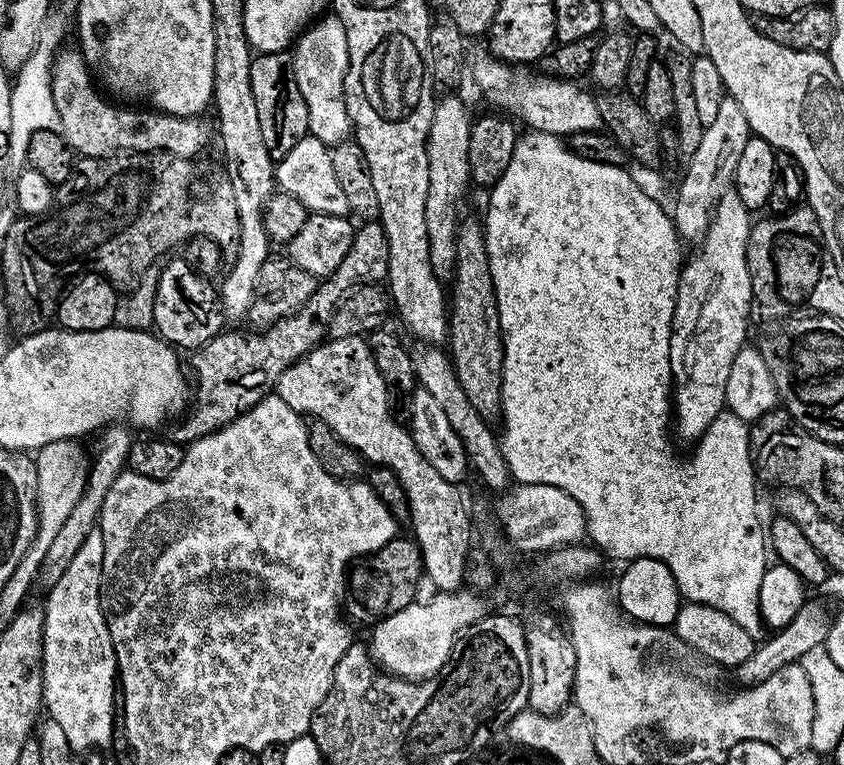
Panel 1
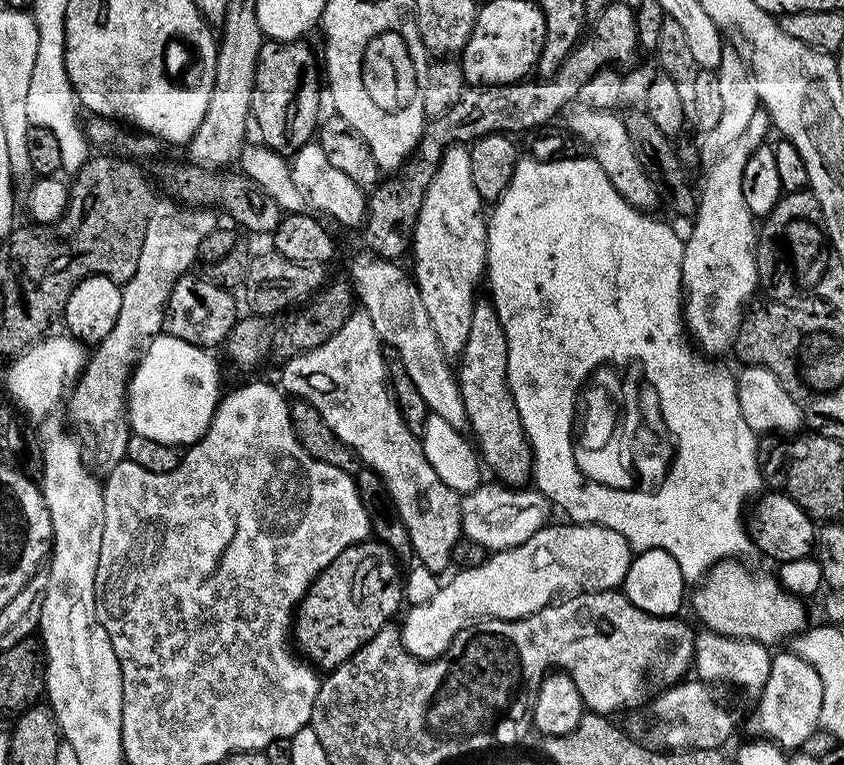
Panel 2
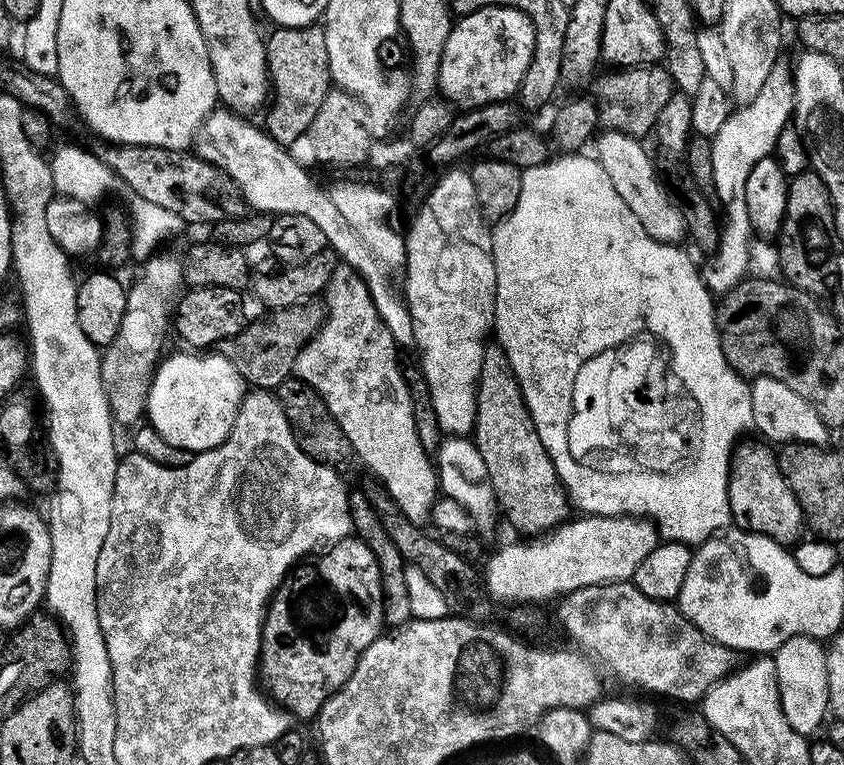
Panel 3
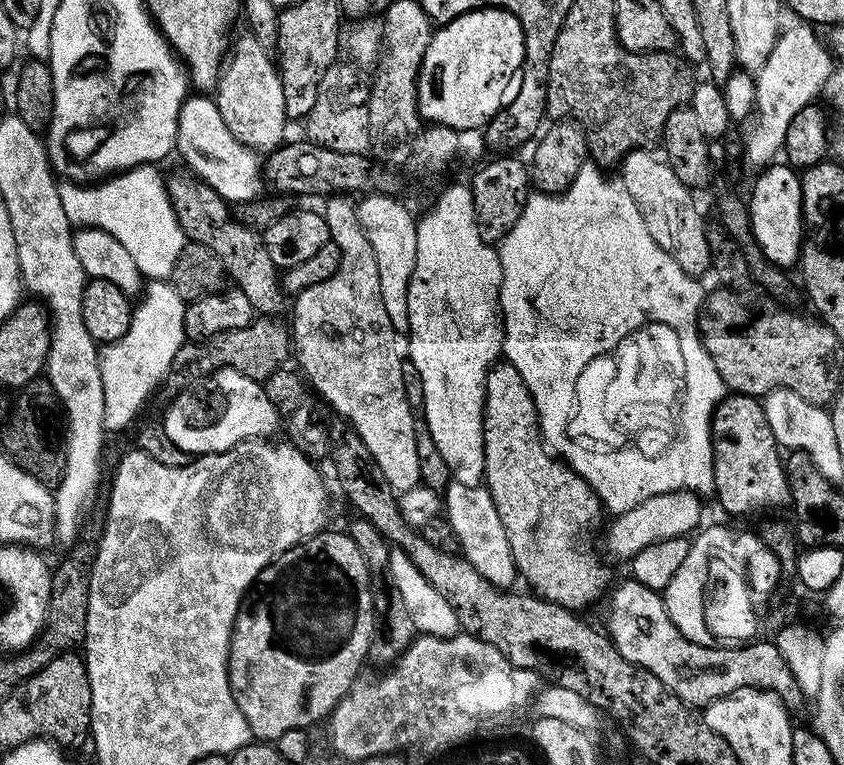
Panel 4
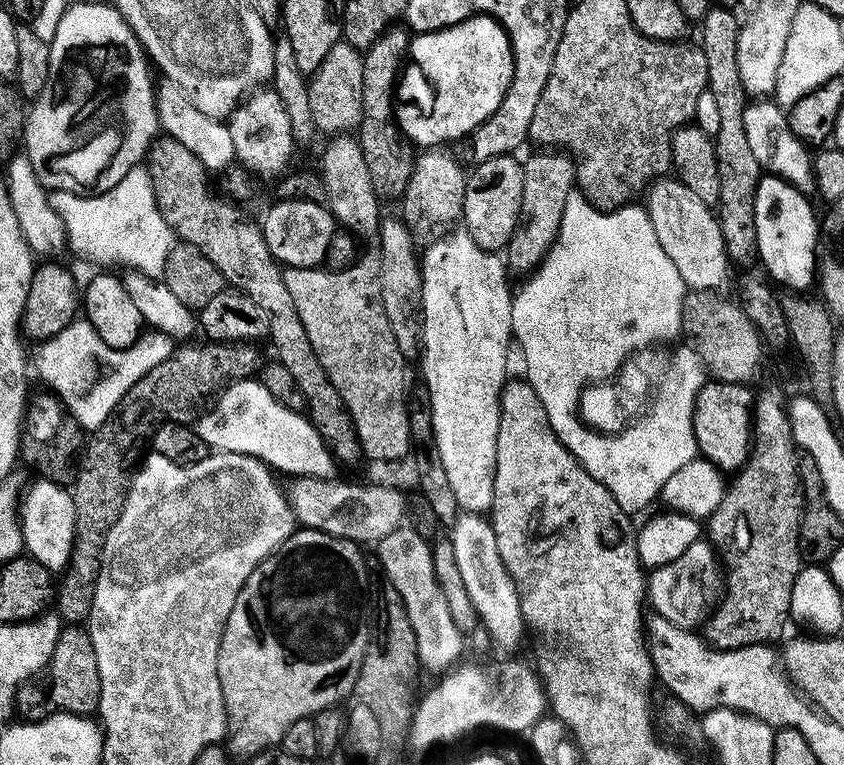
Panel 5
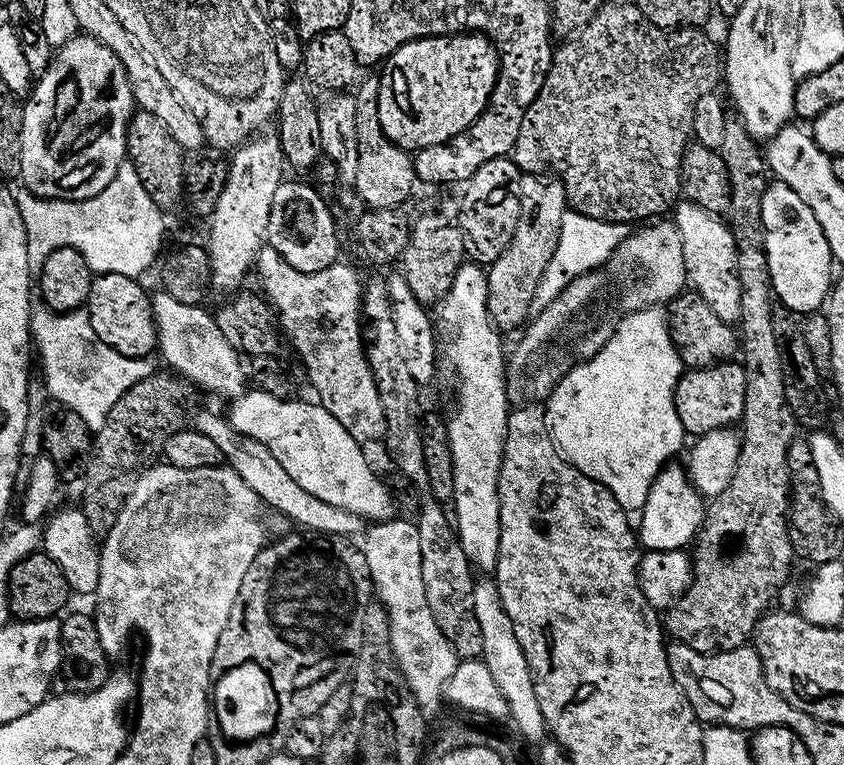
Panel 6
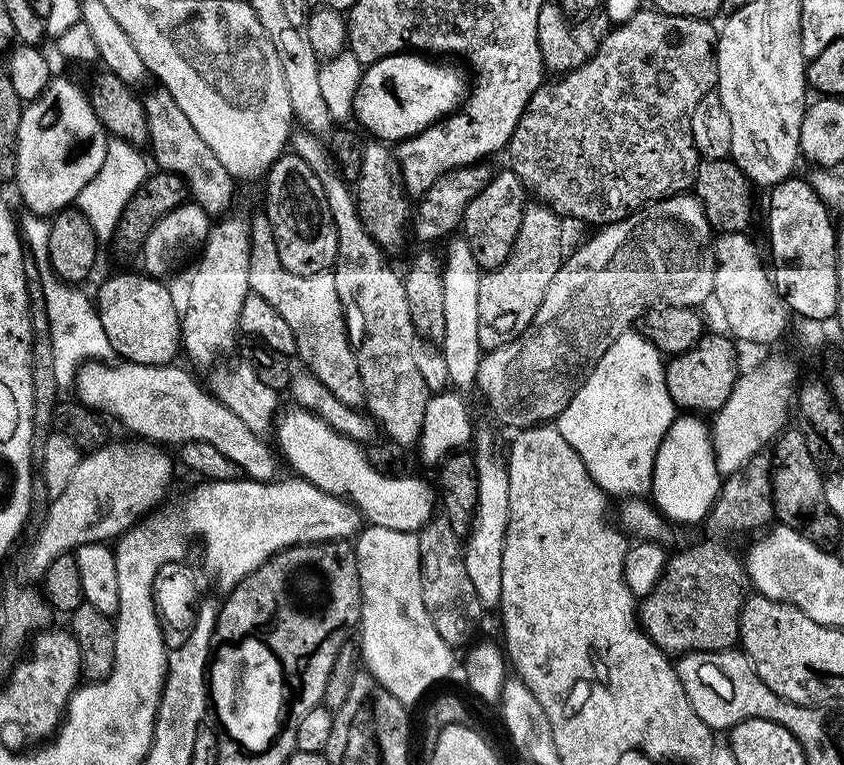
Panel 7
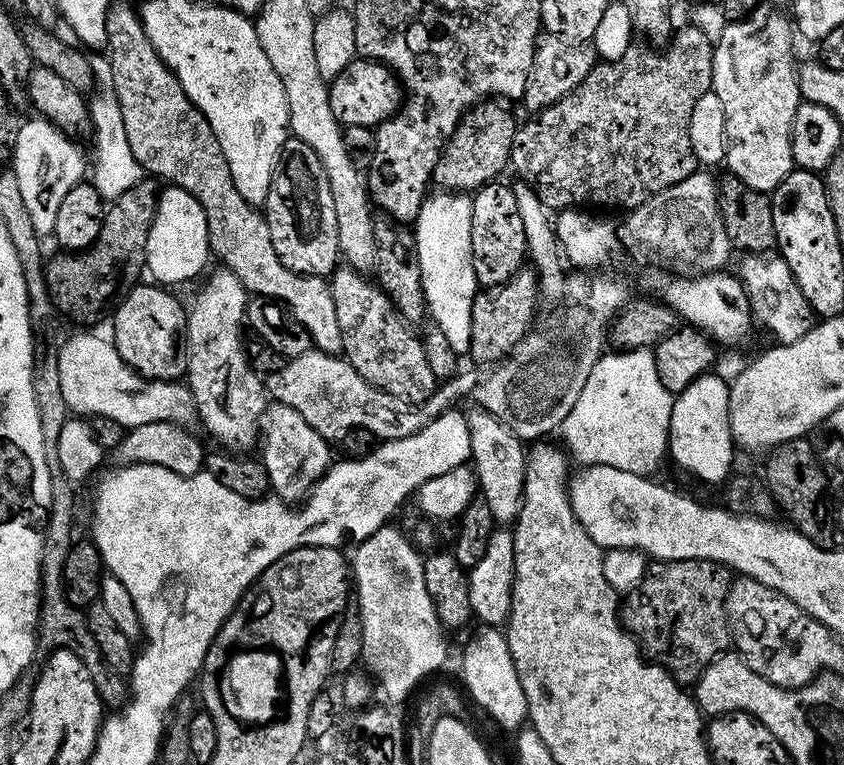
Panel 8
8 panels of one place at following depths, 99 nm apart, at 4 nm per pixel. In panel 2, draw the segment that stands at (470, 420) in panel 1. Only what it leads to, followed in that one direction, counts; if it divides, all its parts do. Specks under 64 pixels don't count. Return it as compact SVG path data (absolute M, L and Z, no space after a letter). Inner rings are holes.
M375 254L363 255L349 262L347 275L359 307L370 314L374 330L378 330L381 344L402 358L402 366L406 366L406 374L410 374L414 386L418 386L418 394L422 394L429 413L446 418L450 426L467 429L468 415L462 402L460 381L453 365L452 368L448 365L451 364L449 357L438 342L438 334L434 334L434 326L430 326L430 314L426 314L426 306L422 306L422 294L416 289L415 279L405 269L404 273L397 261L384 260Z

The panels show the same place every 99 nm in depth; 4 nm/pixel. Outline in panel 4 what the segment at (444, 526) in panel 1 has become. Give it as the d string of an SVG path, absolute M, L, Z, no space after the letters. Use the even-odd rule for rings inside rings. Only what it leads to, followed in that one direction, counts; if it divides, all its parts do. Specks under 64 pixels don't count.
M337 194L329 197L325 204L322 215L327 223L329 239L343 250L341 265L328 281L295 293L293 300L296 301L290 304L290 336L294 341L294 356L300 359L299 371L306 377L317 397L325 405L328 403L336 411L335 415L347 421L352 431L359 434L362 442L366 442L366 450L370 450L374 462L378 462L382 474L386 474L386 482L390 482L397 493L403 494L420 484L420 475L418 446L414 446L414 422L417 417L406 402L406 390L402 382L402 366L405 361L401 349L400 352L396 349L398 333L386 315L382 286L378 282L378 262L362 230L355 201L349 195Z

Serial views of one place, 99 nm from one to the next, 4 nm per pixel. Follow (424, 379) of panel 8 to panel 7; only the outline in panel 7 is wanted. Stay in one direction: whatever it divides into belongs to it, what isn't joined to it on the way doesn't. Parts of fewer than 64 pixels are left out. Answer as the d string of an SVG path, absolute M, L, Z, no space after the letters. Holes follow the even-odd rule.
M293 131L291 151L318 174L330 214L336 223L338 250L331 269L334 286L338 286L338 300L342 302L348 341L354 350L358 374L364 387L364 404L367 411L400 448L417 443L426 418L429 391L418 370L418 337L414 318L410 318L410 302L406 302L406 286L401 273L388 265L389 257L378 247L374 238L362 226L356 209L356 198L350 184L334 167L325 145L319 144L317 133Z

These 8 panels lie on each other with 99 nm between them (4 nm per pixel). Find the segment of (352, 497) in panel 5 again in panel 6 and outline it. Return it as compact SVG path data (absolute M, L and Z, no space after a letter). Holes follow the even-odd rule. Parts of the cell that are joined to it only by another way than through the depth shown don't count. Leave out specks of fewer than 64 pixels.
M216 412L198 413L194 420L194 427L200 432L205 432L218 445L218 450L222 450L225 461L242 478L242 482L246 482L246 486L250 486L250 490L254 490L254 494L260 496L265 505L270 504L278 511L285 512L290 519L297 520L306 527L303 529L311 530L316 534L349 538L355 537L356 531L357 533L361 531L360 517L338 506L330 506L330 502L322 502L322 498L314 498L306 494L306 490L302 490L302 486L298 486L298 482L294 482L294 478L290 478L286 470L282 470L282 462L278 462L278 458L274 458L274 454L270 454L270 450L266 450L262 442L249 436L241 436L221 413L220 416Z

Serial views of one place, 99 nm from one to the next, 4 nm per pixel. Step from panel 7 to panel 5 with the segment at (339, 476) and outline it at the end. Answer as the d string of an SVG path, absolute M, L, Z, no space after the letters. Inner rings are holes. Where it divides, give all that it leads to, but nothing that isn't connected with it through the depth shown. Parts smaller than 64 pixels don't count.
M259 379L233 380L219 393L219 396L220 405L217 406L216 412L220 416L204 416L200 420L200 425L194 428L200 443L218 452L237 452L253 456L277 473L289 472L289 477L292 478L313 476L319 480L327 480L337 475L337 461L332 459L332 453L328 451L324 440L307 415L295 408L282 406L282 402L278 402L278 398L274 398L274 394L270 394L270 390L266 390L266 386L261 384Z

